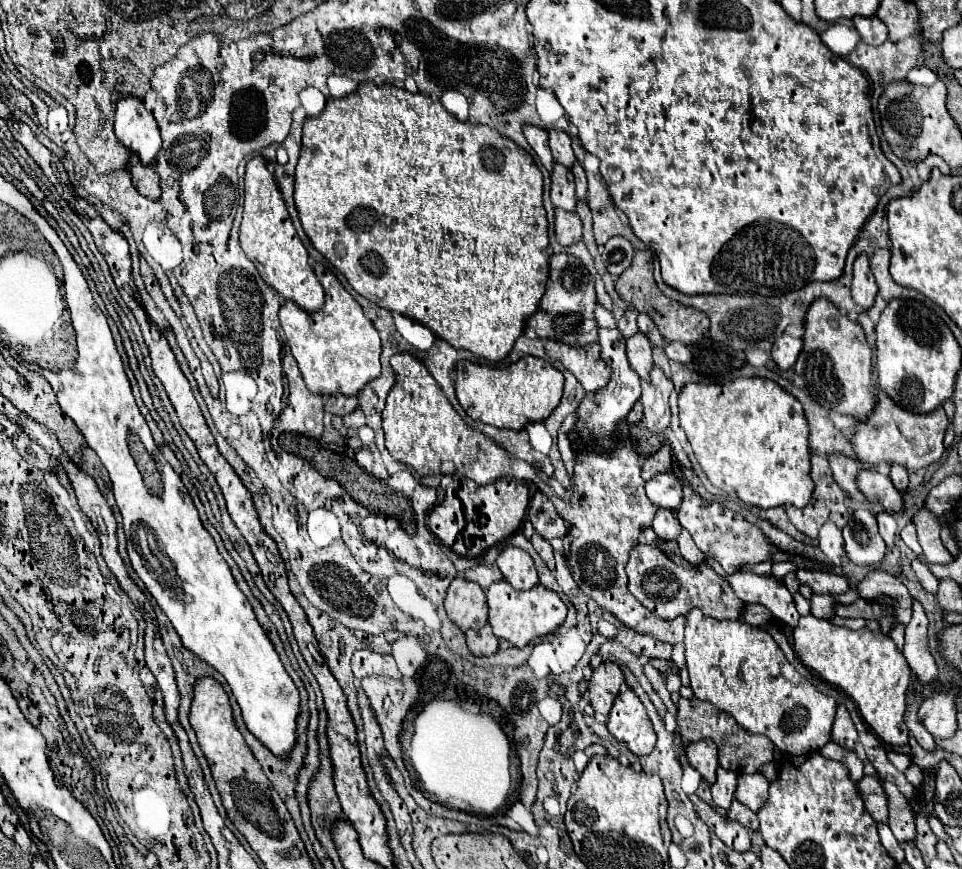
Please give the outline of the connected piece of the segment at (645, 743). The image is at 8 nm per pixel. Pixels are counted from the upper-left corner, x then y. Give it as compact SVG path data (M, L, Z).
M632 689L618 693L608 715L608 731L638 757L652 753L656 743L656 733L646 715L646 707Z

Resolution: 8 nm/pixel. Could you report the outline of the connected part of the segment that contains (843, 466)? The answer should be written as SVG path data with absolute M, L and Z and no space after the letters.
M836 455L836 457L830 457L830 467L832 467L832 473L834 473L834 479L836 483L858 503L866 501L864 495L860 493L860 489L856 487L856 473L858 473L858 465L854 459L848 459L844 455Z

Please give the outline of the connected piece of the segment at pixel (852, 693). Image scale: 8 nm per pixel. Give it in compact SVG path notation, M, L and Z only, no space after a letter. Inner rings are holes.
M806 615L794 629L794 651L802 663L820 673L828 683L840 687L860 709L866 725L886 743L902 747L908 743L908 727L904 723L906 691L910 687L910 667L888 635L872 633L868 627L852 631L832 627L824 619Z

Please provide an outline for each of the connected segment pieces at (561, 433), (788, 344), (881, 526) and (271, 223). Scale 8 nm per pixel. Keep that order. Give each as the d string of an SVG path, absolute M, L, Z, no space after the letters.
M570 413L570 415L564 419L560 429L558 430L558 449L570 476L573 474L575 465L574 449L571 440L568 437L570 431L572 431L572 423L576 423L576 413Z
M782 335L780 339L776 339L774 347L772 347L772 359L778 365L780 371L788 371L794 367L800 351L802 351L802 339L790 337L790 335Z
M878 513L876 521L878 521L878 531L880 531L880 537L884 539L884 543L888 547L894 547L894 541L896 541L896 521L894 521L894 517L890 513Z
M256 155L246 165L246 201L240 225L240 245L248 259L258 267L262 279L282 297L298 303L306 311L318 311L324 305L324 291L308 263L308 251L296 235L284 197L262 155Z

